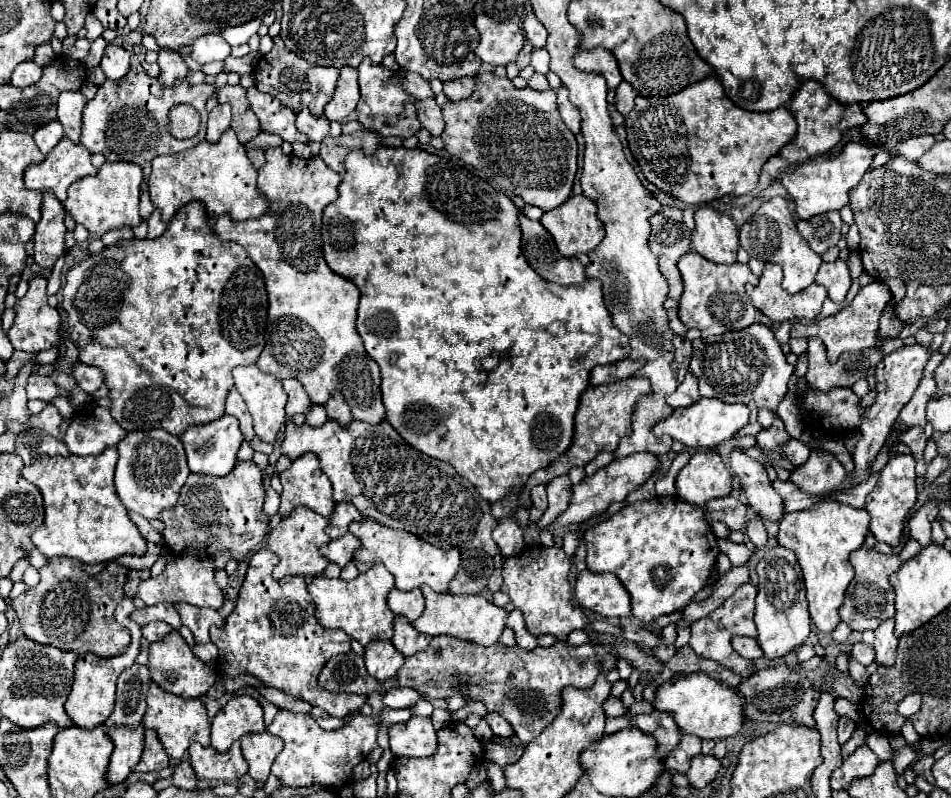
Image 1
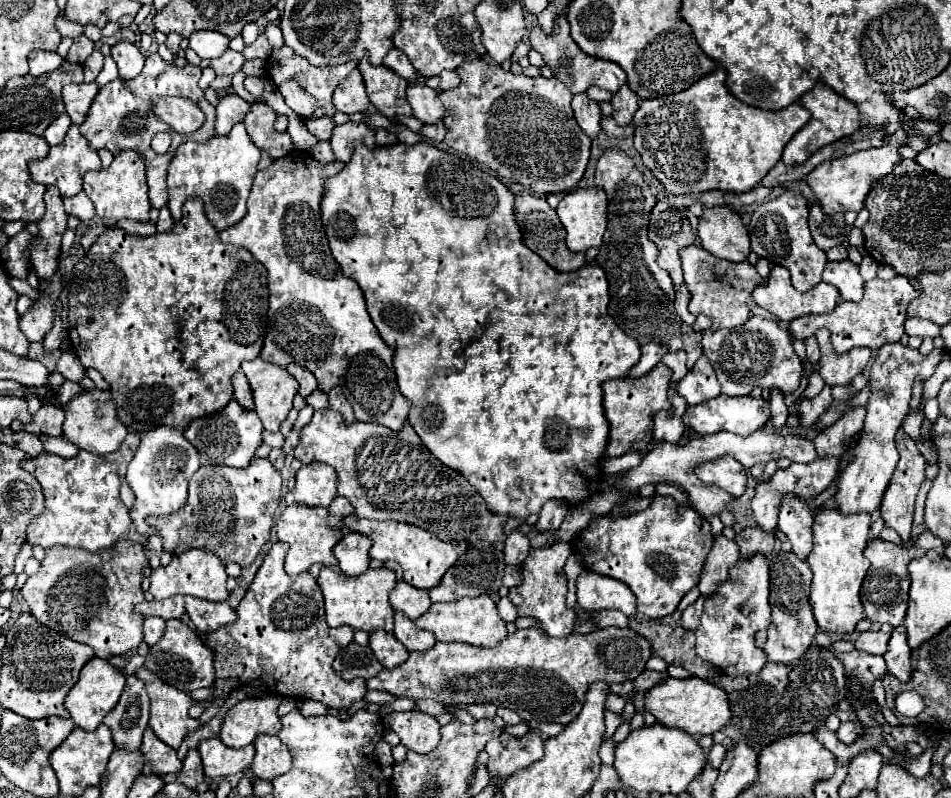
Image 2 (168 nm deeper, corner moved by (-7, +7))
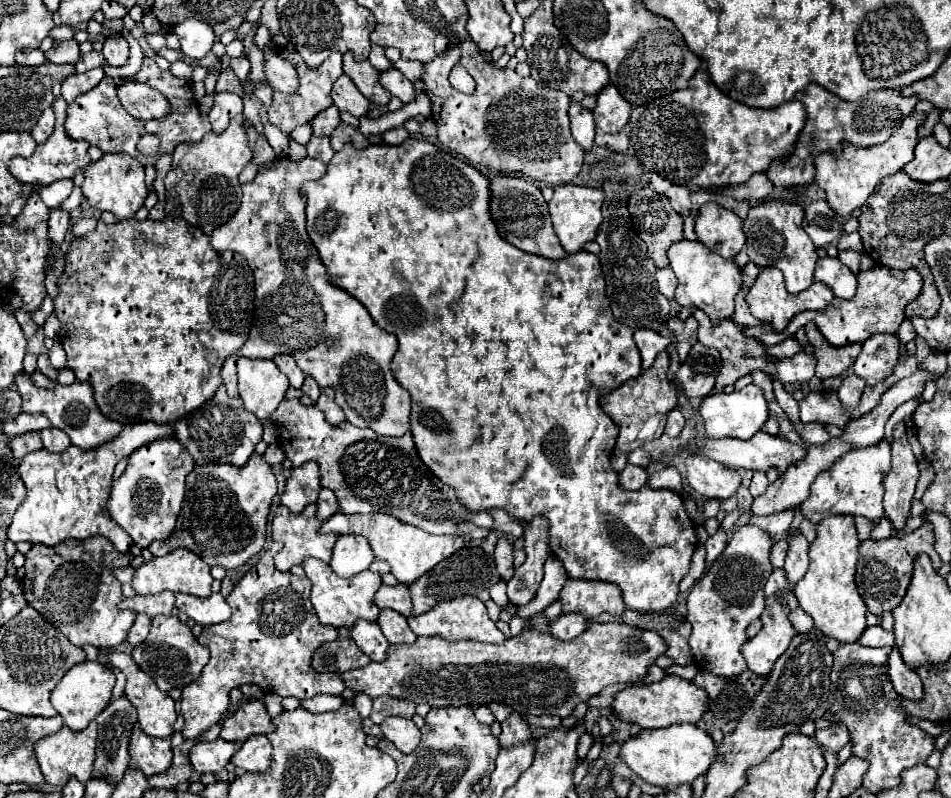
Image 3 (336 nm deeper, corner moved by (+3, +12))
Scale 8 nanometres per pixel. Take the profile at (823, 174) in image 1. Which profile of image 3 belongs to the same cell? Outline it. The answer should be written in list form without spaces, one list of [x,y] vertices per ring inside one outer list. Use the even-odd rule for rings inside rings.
[[[916,113],[912,117],[906,117],[902,121],[900,129],[894,131],[886,143],[880,143],[880,145],[874,145],[874,147],[862,149],[862,147],[844,143],[840,155],[832,155],[830,151],[828,153],[824,151],[824,153],[816,155],[814,157],[814,167],[816,167],[814,183],[820,189],[824,189],[830,209],[834,213],[842,215],[842,217],[850,217],[850,213],[854,209],[858,209],[866,203],[866,199],[872,195],[874,187],[882,181],[882,177],[900,171],[914,157],[914,147],[918,143],[916,129],[922,121],[924,121],[924,115],[920,115],[920,113]]]

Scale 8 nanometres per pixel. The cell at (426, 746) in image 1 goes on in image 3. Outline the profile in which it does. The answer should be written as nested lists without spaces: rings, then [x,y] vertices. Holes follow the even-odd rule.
[[[388,717],[382,721],[380,725],[384,737],[388,741],[392,741],[402,753],[412,753],[418,745],[420,745],[420,729],[416,727],[416,723],[412,719],[404,719],[404,717]]]

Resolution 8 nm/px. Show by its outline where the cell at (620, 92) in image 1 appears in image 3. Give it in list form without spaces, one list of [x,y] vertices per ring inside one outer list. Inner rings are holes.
[[[610,83],[598,93],[598,103],[592,113],[598,129],[604,129],[604,133],[618,133],[628,123],[630,111],[632,105],[624,101],[618,89]]]

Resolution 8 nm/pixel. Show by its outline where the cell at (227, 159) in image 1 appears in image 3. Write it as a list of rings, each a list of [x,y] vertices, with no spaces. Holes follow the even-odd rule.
[[[234,117],[222,133],[208,133],[198,143],[180,143],[172,153],[172,167],[164,177],[166,185],[166,213],[170,215],[176,201],[182,207],[182,217],[210,235],[216,227],[224,225],[240,205],[238,175],[252,159],[248,137],[242,127],[242,117]]]

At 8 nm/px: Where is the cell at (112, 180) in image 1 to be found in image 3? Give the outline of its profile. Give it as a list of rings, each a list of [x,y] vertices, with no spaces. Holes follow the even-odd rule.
[[[104,153],[96,163],[90,163],[84,169],[82,193],[94,209],[112,211],[118,219],[130,219],[148,197],[148,189],[144,185],[144,167],[140,165],[140,161],[132,161],[132,157],[128,155]]]

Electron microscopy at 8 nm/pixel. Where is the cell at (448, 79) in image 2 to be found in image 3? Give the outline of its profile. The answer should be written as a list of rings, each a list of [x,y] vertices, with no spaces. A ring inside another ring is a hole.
[[[398,59],[398,61],[394,63],[394,67],[396,67],[398,71],[402,71],[402,75],[404,75],[406,79],[410,79],[412,83],[420,81],[420,79],[422,79],[422,73],[424,73],[424,65],[422,65],[420,61],[404,61],[404,59]]]

